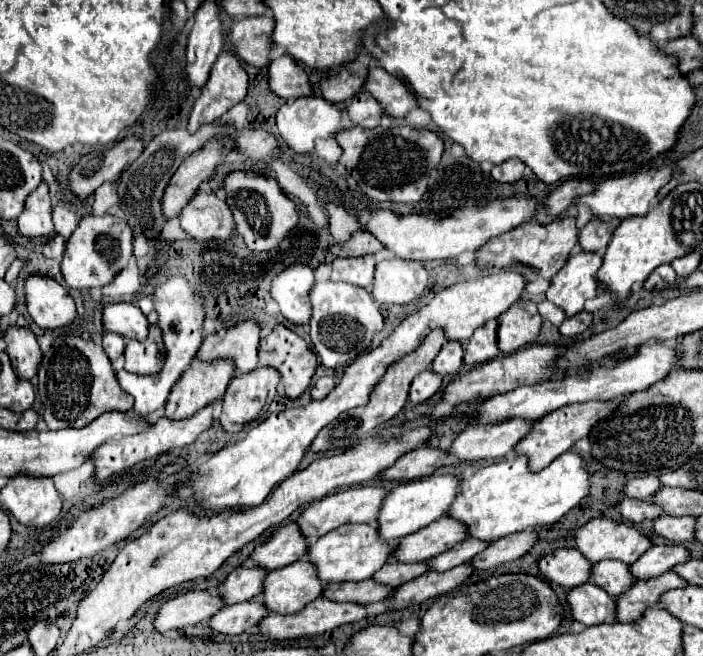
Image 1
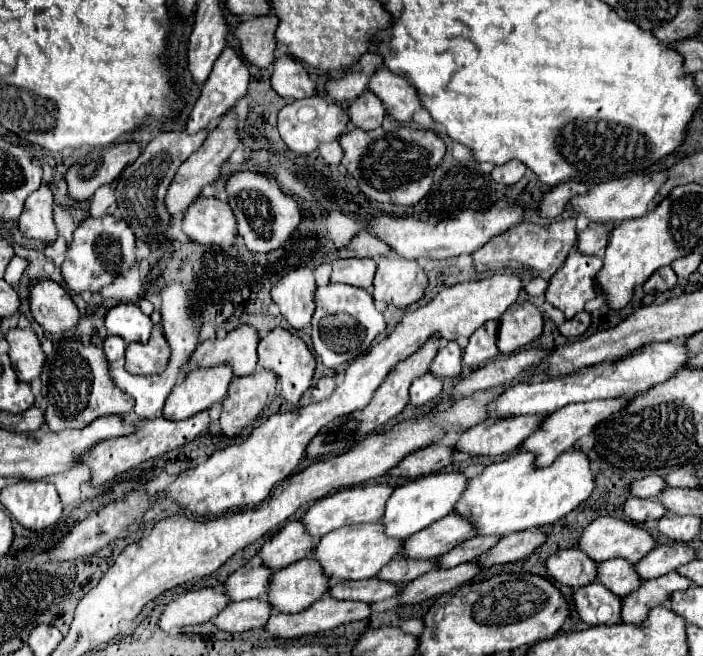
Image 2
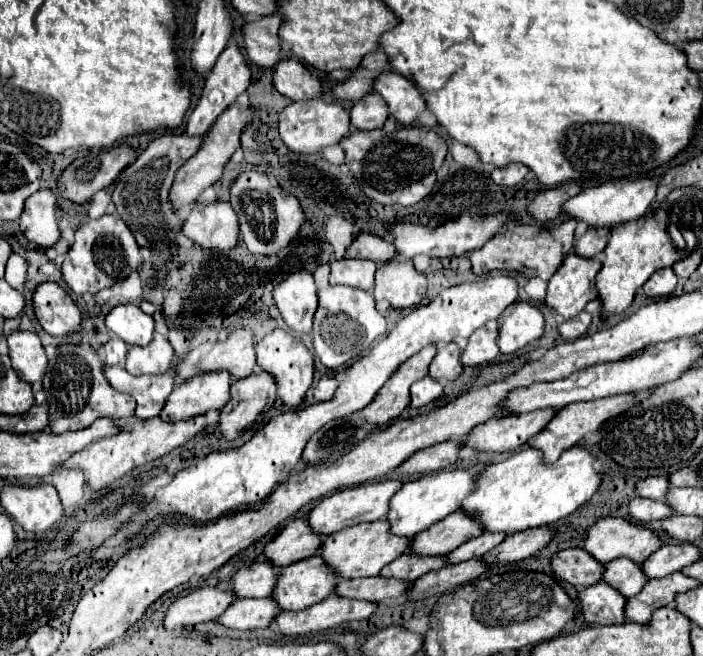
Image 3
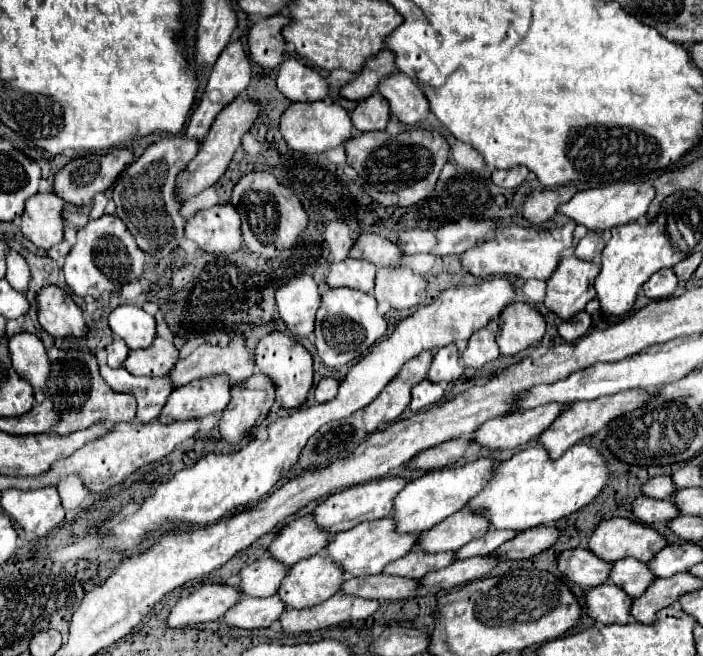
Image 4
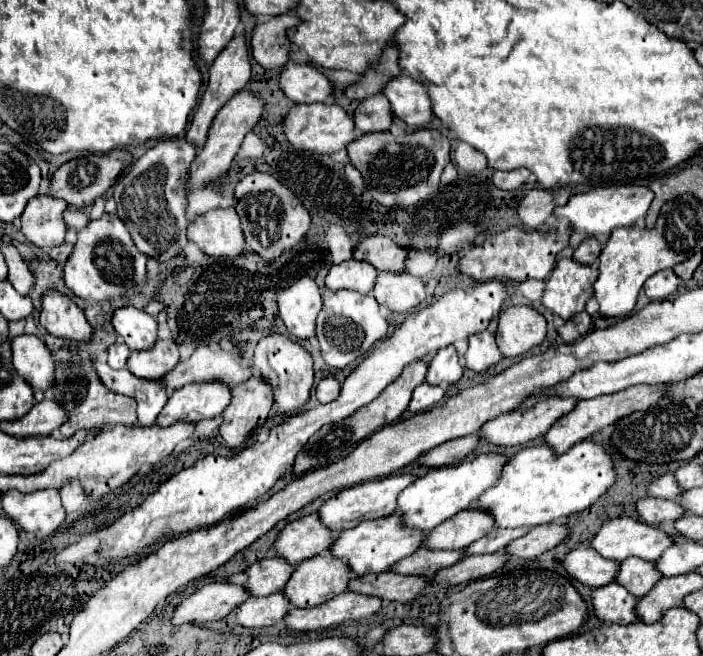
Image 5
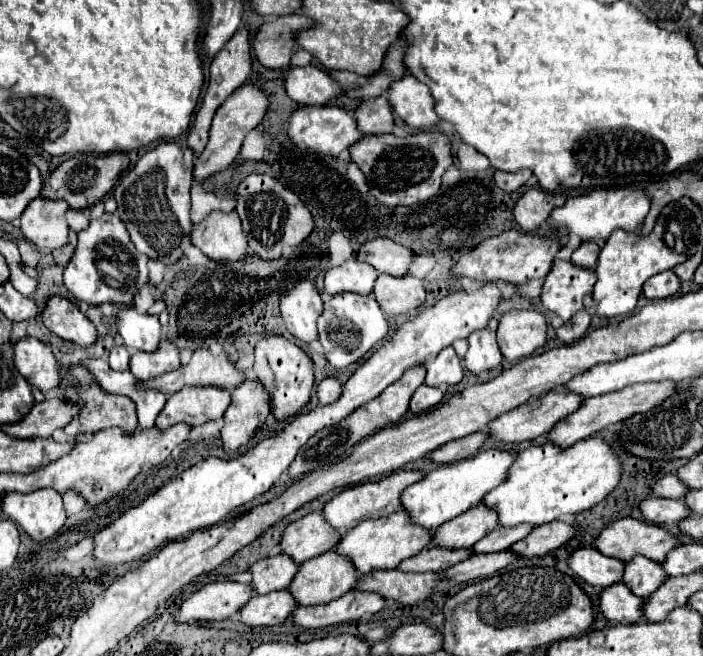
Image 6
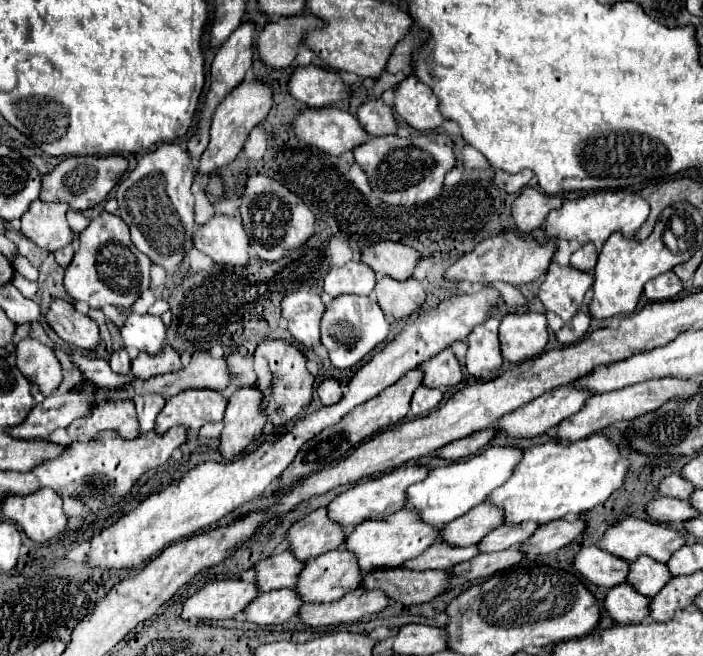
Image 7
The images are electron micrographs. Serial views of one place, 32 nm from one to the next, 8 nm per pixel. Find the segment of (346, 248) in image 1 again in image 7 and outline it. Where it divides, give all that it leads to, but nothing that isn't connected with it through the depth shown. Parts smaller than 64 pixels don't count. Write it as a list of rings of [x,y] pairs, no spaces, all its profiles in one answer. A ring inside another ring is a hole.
[[[378,240],[362,248],[362,262],[374,268],[378,276],[390,276],[396,280],[412,276],[412,268],[418,262],[418,258],[420,252],[392,240]]]

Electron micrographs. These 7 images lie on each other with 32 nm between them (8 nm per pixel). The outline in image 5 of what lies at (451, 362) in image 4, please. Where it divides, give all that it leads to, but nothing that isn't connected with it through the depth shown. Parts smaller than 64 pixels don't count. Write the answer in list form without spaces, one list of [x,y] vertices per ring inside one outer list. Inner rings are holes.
[[[448,346],[448,348],[438,350],[436,356],[432,358],[426,380],[428,384],[454,384],[462,378],[462,372],[464,368],[460,364],[456,348]]]

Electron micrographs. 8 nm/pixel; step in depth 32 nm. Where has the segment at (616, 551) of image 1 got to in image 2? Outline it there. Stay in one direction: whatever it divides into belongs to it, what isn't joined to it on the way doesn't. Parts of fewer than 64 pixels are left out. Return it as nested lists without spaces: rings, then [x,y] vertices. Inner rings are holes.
[[[602,516],[592,520],[580,534],[578,548],[588,554],[594,562],[604,562],[610,558],[624,558],[632,564],[644,558],[656,546],[654,538],[636,528],[634,524]]]

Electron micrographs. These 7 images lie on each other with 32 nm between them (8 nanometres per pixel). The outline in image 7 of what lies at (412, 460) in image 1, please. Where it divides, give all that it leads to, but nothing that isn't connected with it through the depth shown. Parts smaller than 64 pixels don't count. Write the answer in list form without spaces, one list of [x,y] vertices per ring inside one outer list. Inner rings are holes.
[[[486,428],[486,430],[474,432],[474,434],[466,436],[466,438],[460,438],[456,442],[452,442],[452,444],[446,444],[444,448],[440,448],[440,452],[436,456],[442,458],[442,460],[460,460],[460,458],[474,456],[486,446],[486,442],[490,438],[494,438],[492,428]]]

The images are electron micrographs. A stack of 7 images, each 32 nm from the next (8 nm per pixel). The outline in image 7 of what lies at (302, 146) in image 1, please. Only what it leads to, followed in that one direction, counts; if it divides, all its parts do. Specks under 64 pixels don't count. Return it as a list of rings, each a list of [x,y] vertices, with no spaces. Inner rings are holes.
[[[332,106],[308,108],[296,114],[292,120],[292,132],[298,142],[332,156],[350,152],[356,144],[368,140],[368,134],[352,114]]]

